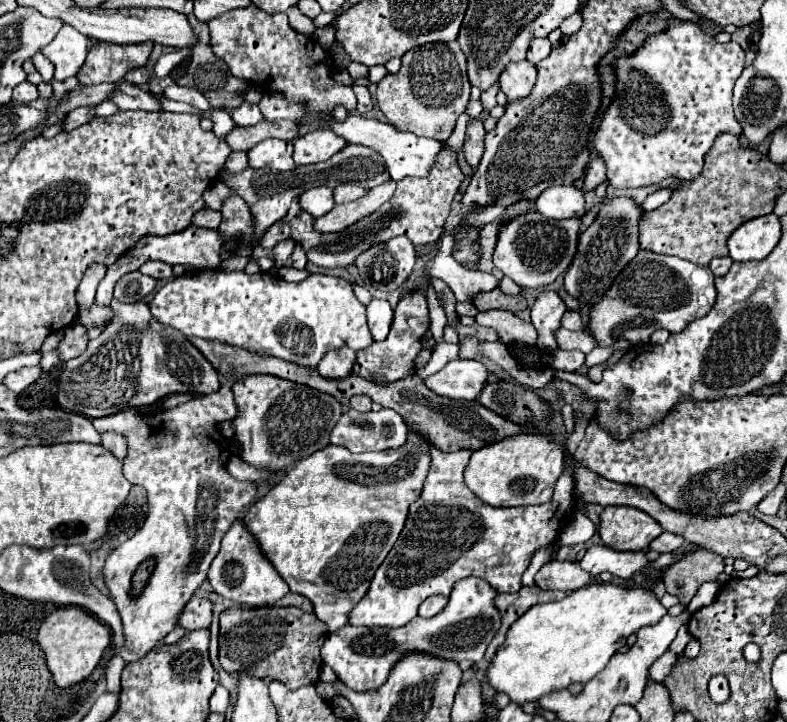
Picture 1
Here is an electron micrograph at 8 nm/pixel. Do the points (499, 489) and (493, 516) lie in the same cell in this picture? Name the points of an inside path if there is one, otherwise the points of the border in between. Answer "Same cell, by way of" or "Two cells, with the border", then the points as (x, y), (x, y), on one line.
Two cells, with the border (472, 452), (471, 458), (464, 470), (465, 483), (484, 504), (493, 507), (515, 508), (547, 504), (549, 501), (552, 501), (555, 485), (564, 471)

